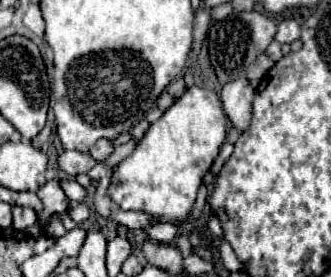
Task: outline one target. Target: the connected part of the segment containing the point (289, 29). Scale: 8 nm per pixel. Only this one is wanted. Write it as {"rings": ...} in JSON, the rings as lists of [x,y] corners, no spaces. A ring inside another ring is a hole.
{"rings":[[[284,19],[280,25],[278,25],[278,31],[276,31],[276,41],[278,43],[292,43],[292,41],[296,41],[300,37],[300,27],[298,27],[298,23],[294,21],[294,19]]]}

